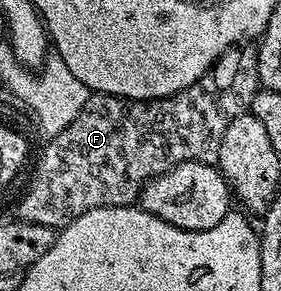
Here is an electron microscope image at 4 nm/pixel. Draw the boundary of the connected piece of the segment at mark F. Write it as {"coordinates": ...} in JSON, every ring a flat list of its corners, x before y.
{"coordinates":[[245,42,220,55,212,63,212,69,202,74,198,82,172,96,164,96,161,100,127,100,125,96,89,95,78,118,74,118,66,130,47,141,48,145,36,164,32,185,20,200,19,219,59,230,74,218,95,208,126,208,135,205,139,201,140,191,149,180,187,160,219,165,222,134,226,134,234,118,245,115,251,109,254,94,261,87,257,49]]}

